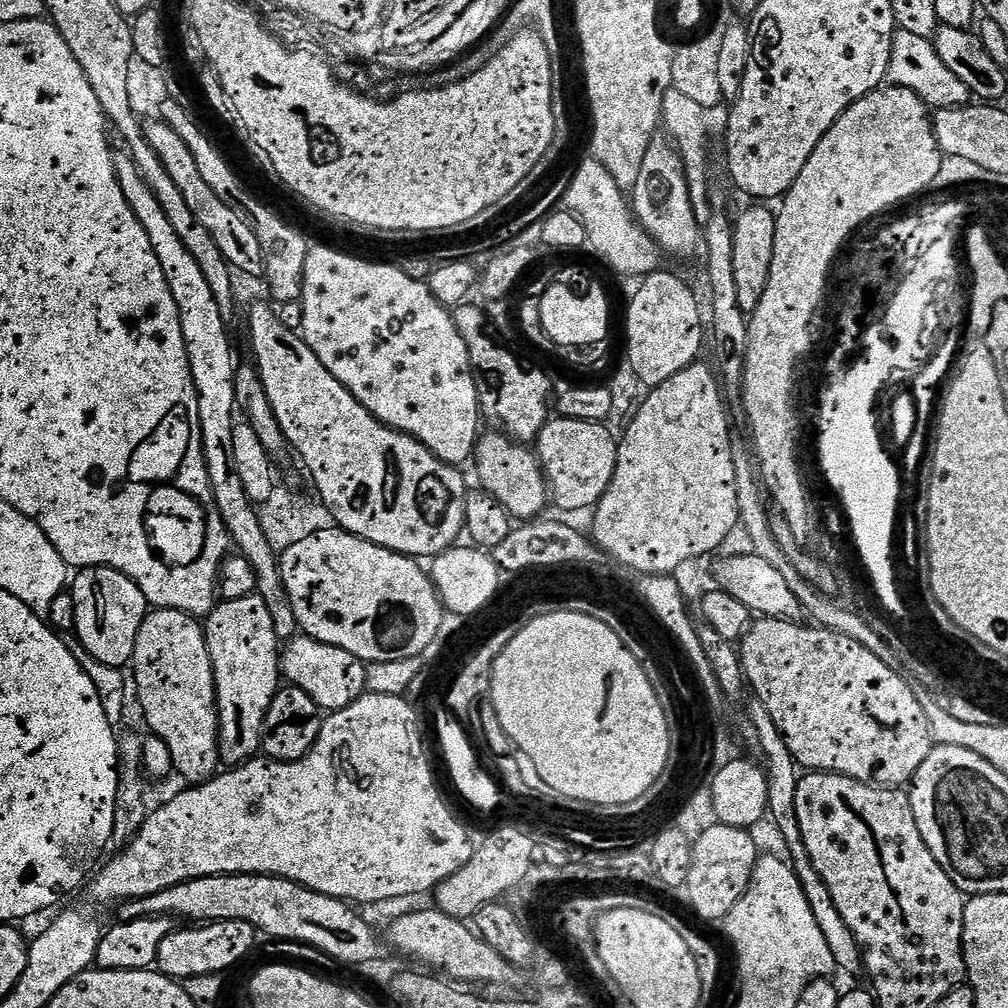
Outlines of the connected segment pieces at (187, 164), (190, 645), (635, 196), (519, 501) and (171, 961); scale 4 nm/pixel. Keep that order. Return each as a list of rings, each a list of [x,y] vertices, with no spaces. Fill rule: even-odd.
[[[153,118],[152,121],[149,119],[145,123],[144,133],[146,142],[150,142],[150,150],[154,150],[154,154],[158,154],[158,158],[161,159],[162,166],[166,166],[166,174],[170,174],[174,186],[178,186],[178,191],[185,199],[186,206],[190,206],[194,218],[198,218],[198,222],[202,222],[202,226],[206,226],[210,238],[214,238],[214,246],[218,246],[218,250],[222,250],[229,265],[237,273],[245,272],[248,276],[263,277],[264,255],[262,246],[258,246],[258,234],[254,234],[254,230],[250,230],[250,226],[246,226],[246,222],[242,222],[240,215],[234,210],[230,210],[230,206],[226,206],[226,202],[222,202],[222,198],[218,198],[218,194],[214,194],[214,190],[210,190],[206,178],[202,178],[202,174],[198,174],[198,162],[194,162],[194,154],[190,154],[190,146],[186,146],[186,142],[182,142],[182,138],[178,138],[178,130],[171,128],[162,119]]]
[[[173,608],[149,611],[142,630],[138,630],[130,671],[145,710],[147,731],[166,742],[174,757],[175,775],[192,786],[217,775],[222,764],[220,715],[216,709],[214,670],[201,621]]]
[[[657,138],[650,142],[646,158],[642,162],[642,174],[630,189],[630,207],[640,224],[672,256],[692,256],[702,248],[702,224],[696,219],[696,211],[690,198],[684,159],[680,151],[668,138]]]
[[[488,431],[481,435],[474,453],[474,465],[480,475],[479,487],[502,502],[509,516],[517,521],[528,522],[539,517],[543,513],[540,511],[550,504],[550,489],[537,453],[503,431]]]
[[[219,920],[216,924],[180,927],[177,927],[166,938],[162,938],[162,946],[158,946],[155,963],[155,967],[159,971],[177,982],[183,982],[202,974],[227,973],[227,968],[234,967],[239,960],[244,960],[251,954],[252,947],[256,944],[256,936],[258,937],[258,929],[245,920]]]

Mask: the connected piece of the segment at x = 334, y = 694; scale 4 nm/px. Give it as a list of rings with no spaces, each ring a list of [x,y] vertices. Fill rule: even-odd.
[[[303,634],[295,640],[287,641],[282,652],[282,676],[291,687],[306,690],[310,698],[325,713],[331,714],[353,704],[366,691],[368,669],[363,660],[354,658],[338,646],[323,644]]]

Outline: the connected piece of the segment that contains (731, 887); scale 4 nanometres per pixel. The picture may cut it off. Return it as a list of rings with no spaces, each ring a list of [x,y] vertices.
[[[715,822],[692,844],[684,890],[702,919],[727,919],[730,910],[748,889],[754,866],[760,857],[760,850],[752,835],[753,833],[747,829]]]

